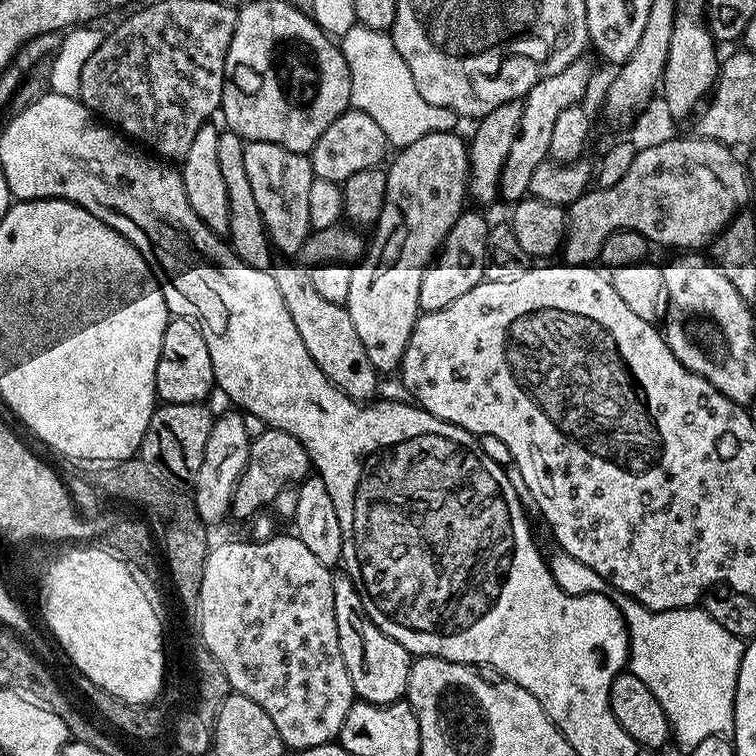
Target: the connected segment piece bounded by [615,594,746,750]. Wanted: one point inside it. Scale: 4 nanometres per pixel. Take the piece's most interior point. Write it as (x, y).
(691, 664)

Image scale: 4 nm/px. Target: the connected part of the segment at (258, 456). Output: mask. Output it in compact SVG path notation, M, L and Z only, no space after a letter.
M265 427L262 434L251 437L248 461L232 495L231 519L251 521L257 513L267 509L264 507L268 503L271 505L281 499L280 491L283 488L291 489L299 485L300 481L305 480L312 471L312 460L308 456L306 446L302 446L302 442L294 438L294 434L286 434L286 430Z

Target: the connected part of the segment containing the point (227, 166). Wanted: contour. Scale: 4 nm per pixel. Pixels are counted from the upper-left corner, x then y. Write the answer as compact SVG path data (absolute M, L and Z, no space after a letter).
M231 130L221 131L218 138L218 163L222 178L226 182L226 198L230 206L230 226L226 240L233 254L242 262L246 262L246 266L254 266L254 270L266 272L274 263L274 249L272 239L262 222L262 210L258 210L258 201L255 200L254 190L250 187L250 177L246 174L245 143L244 137Z

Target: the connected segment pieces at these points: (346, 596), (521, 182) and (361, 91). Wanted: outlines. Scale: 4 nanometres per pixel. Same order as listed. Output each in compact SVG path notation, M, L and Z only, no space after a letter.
M336 570L332 573L334 582L334 622L338 622L338 646L342 650L342 662L346 662L346 674L350 674L352 691L356 700L365 700L371 704L392 704L403 700L408 694L410 682L410 666L414 659L412 653L405 650L394 638L390 638L366 614L366 606L362 606L362 598L358 598L358 590L347 572Z
M587 59L575 60L570 66L566 66L558 74L542 78L536 83L527 96L523 97L522 122L518 134L514 138L514 146L510 146L510 154L506 154L506 162L500 171L498 181L498 196L502 201L512 200L519 202L529 195L528 187L530 178L538 166L549 159L550 138L554 131L554 121L566 106L574 106L581 103L588 92L588 75L592 68L587 64Z
M357 26L342 37L339 46L350 70L351 107L362 114L370 114L393 149L410 146L410 142L418 142L418 138L426 138L431 132L450 132L457 127L455 112L446 106L434 106L418 94L414 74L410 74L410 66L402 62L402 54L398 54L388 32Z

